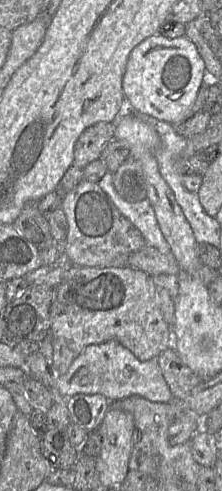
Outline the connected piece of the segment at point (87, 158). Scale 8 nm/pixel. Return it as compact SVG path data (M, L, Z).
M97 122L87 127L79 136L74 149L74 165L84 169L100 159L107 143L114 138L114 123Z

